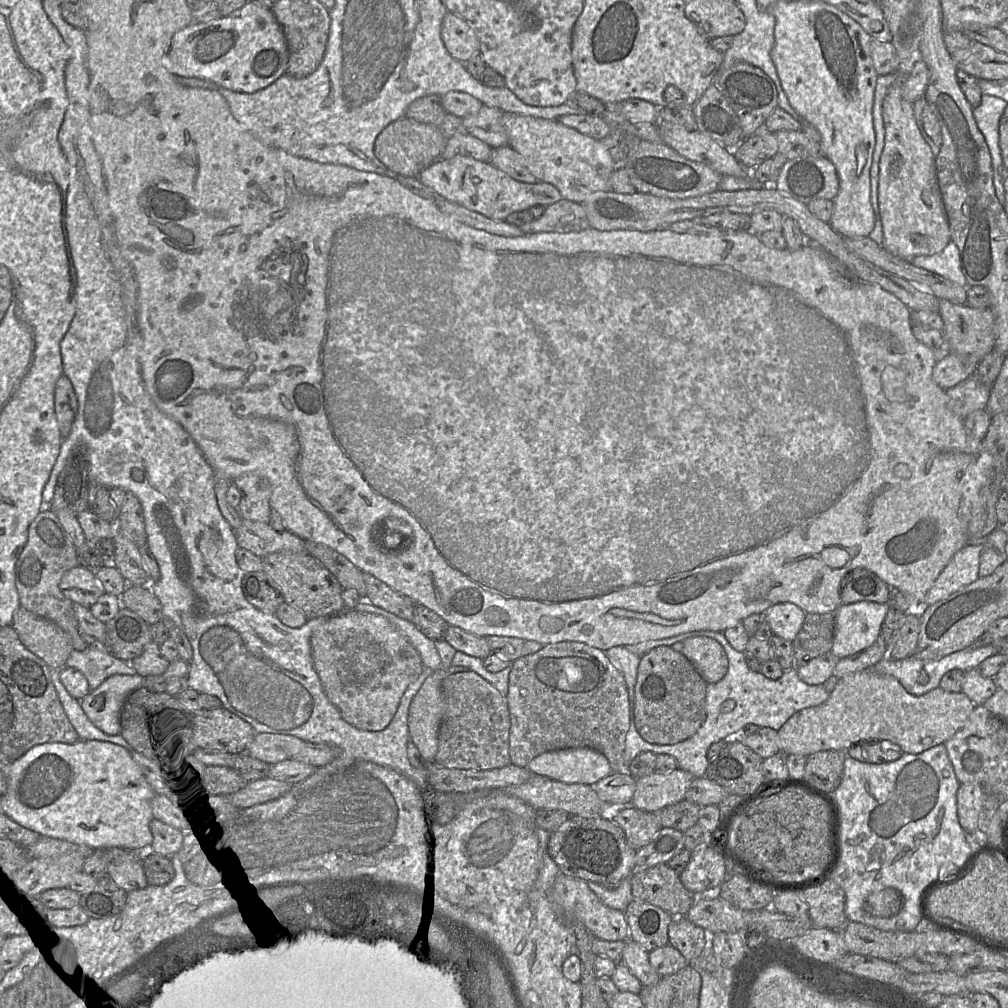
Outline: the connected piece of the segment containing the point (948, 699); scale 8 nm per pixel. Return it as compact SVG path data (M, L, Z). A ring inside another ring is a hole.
M866 669L849 673L839 679L829 698L821 705L804 708L793 714L777 731L780 752L810 756L825 750L847 751L862 741L889 741L898 745L903 753L920 754L944 744L961 730L976 705L964 692L948 692L937 687L928 693L915 696L906 691L897 678Z

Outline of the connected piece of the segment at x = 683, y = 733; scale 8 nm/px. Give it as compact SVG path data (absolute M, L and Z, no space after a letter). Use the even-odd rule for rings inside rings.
M658 646L641 657L635 685L635 726L649 743L672 745L692 737L706 720L705 680L693 664L669 646Z

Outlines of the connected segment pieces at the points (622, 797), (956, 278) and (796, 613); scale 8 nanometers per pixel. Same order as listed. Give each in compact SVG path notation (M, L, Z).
M612 772L591 786L606 805L629 805L636 789L636 778L629 772Z
M949 242L938 254L932 256L916 256L909 260L913 266L935 273L961 287L968 287L961 269L958 247Z
M788 602L769 607L765 614L774 635L791 642L799 632L806 616L806 612L800 607Z

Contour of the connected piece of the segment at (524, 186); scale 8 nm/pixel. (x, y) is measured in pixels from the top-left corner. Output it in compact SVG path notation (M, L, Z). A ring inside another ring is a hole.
M464 155L437 159L420 172L418 179L445 199L497 221L505 221L513 212L528 210L535 205L549 206L563 199L560 191L550 183L521 182L497 169L490 162L482 162Z

